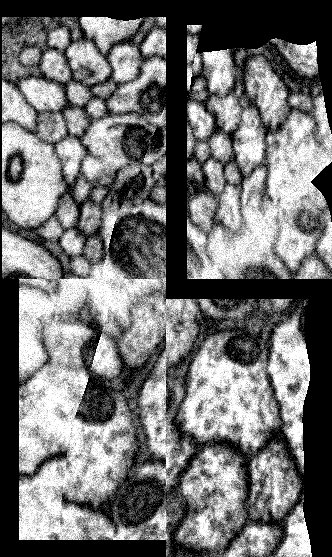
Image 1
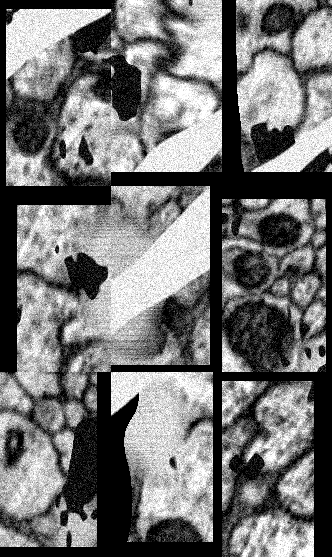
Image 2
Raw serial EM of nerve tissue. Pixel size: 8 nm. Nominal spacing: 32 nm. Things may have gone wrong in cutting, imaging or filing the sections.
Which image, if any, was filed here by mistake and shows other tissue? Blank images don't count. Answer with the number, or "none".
none

